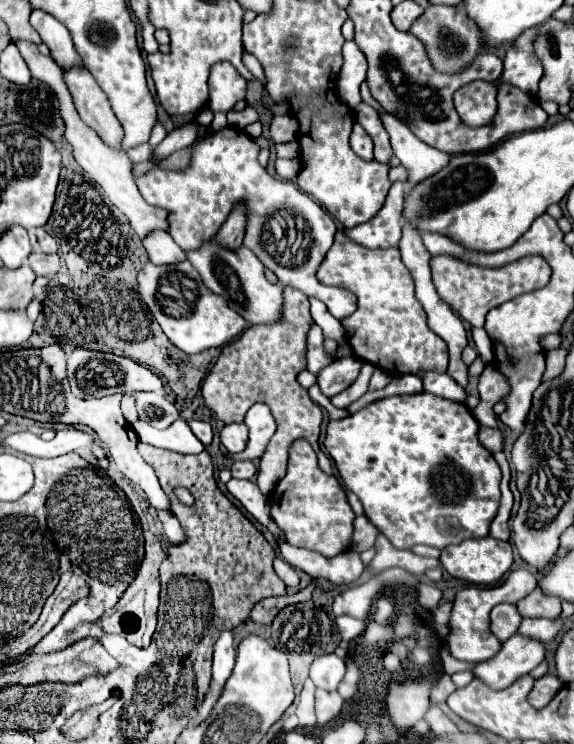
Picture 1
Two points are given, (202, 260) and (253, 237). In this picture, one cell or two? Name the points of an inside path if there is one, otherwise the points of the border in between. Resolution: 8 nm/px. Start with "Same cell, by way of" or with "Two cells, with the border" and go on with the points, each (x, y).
Two cells, with the border (242, 246), (251, 249), (254, 252), (254, 255), (256, 255), (256, 257), (260, 259), (261, 264), (264, 265), (265, 269)

